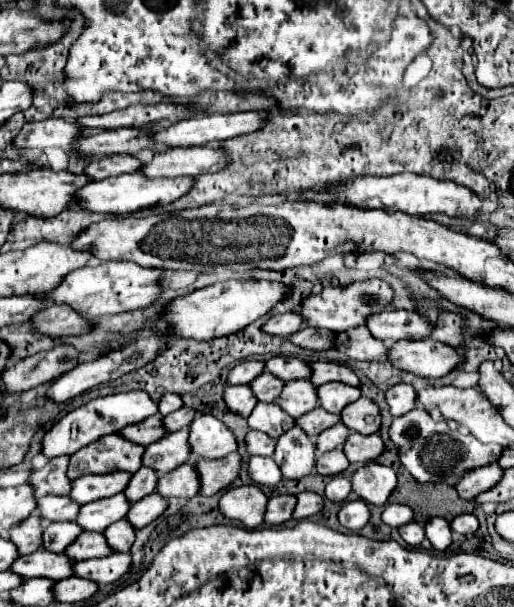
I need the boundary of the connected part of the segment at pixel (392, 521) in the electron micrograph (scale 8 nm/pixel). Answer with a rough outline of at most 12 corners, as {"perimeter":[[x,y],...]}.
{"perimeter":[[386,504],[382,522],[392,528],[408,524],[406,504]]}

